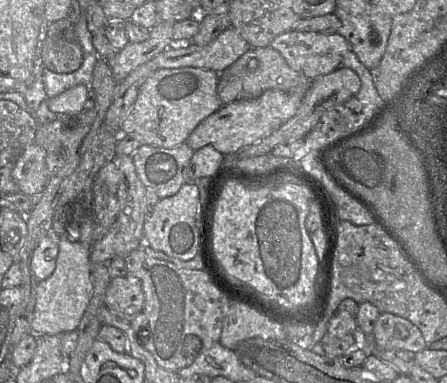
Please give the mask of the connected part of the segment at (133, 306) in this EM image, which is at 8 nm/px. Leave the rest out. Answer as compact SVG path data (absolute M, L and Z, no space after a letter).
M126 275L110 280L104 304L119 317L131 322L143 311L144 303L144 291L138 278Z

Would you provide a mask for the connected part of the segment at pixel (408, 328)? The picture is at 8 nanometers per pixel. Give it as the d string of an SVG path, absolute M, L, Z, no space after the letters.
M380 313L372 332L372 347L379 350L405 350L417 353L426 348L418 327L390 313Z

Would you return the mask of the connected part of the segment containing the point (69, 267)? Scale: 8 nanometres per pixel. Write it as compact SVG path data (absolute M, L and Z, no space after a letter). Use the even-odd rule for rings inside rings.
M66 237L55 238L59 246L56 268L49 278L36 286L36 305L31 323L35 335L63 335L77 330L93 292L90 275L92 244L71 242Z

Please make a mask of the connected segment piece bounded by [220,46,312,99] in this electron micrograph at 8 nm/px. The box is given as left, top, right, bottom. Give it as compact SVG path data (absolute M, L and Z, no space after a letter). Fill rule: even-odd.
M270 46L251 48L220 74L240 78L242 98L246 99L257 98L271 89L305 95L312 83L303 73L290 68L282 55ZM251 59L258 61L254 70L248 69Z

